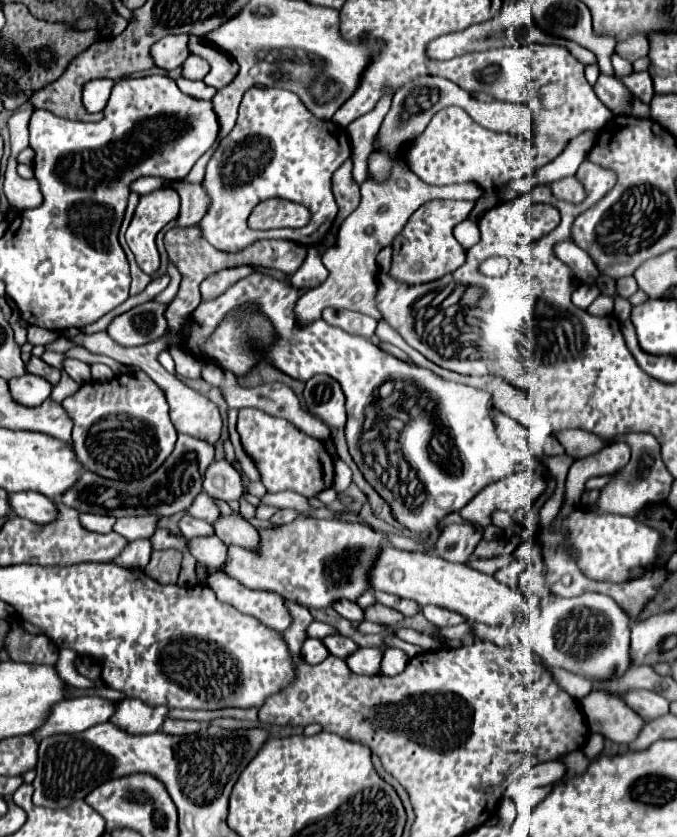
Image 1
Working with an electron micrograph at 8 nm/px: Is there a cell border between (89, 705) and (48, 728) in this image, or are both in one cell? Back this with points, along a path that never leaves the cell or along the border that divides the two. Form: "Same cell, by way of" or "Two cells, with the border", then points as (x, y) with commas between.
Same cell, by way of (74, 709), (61, 727)

